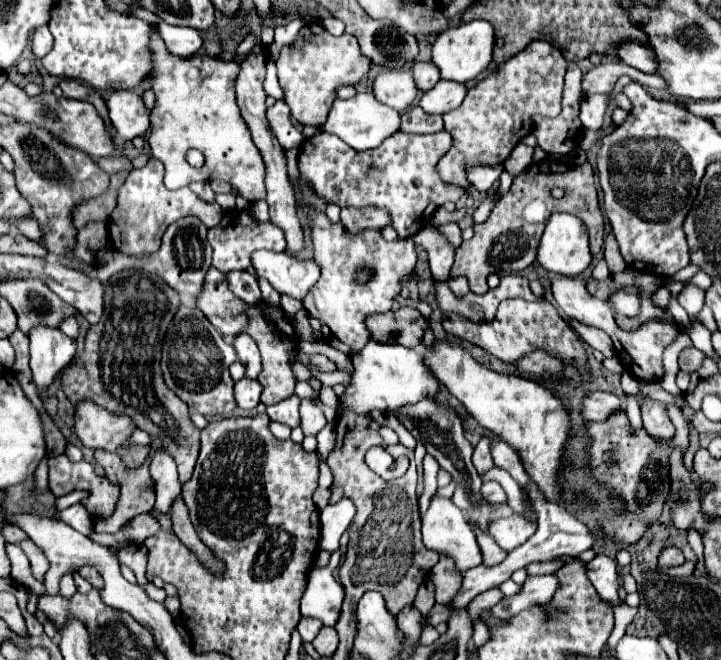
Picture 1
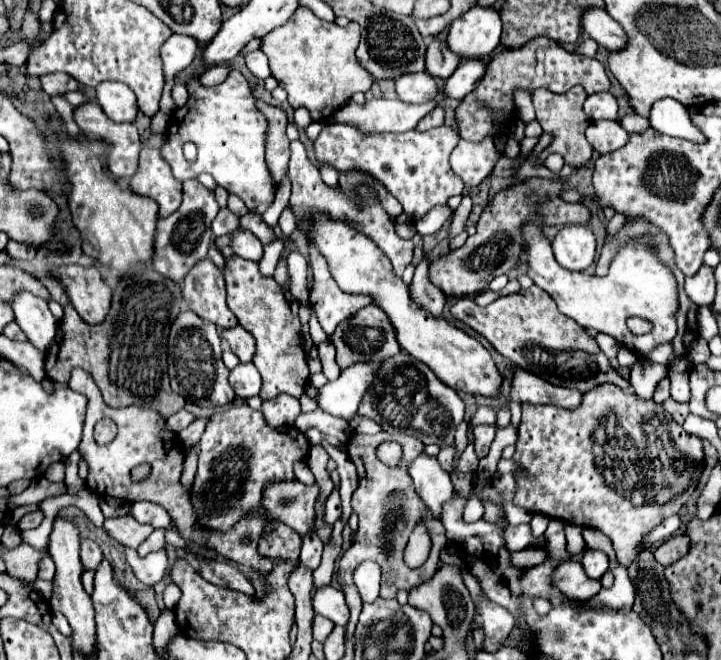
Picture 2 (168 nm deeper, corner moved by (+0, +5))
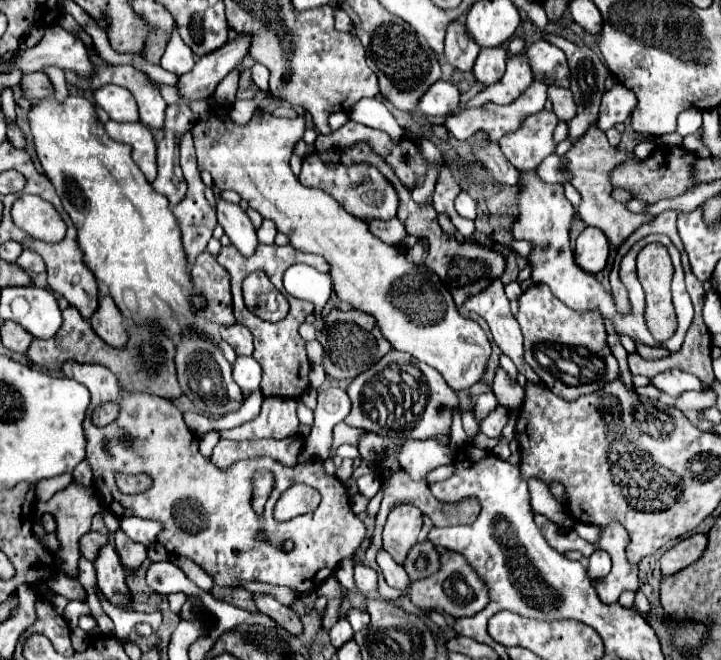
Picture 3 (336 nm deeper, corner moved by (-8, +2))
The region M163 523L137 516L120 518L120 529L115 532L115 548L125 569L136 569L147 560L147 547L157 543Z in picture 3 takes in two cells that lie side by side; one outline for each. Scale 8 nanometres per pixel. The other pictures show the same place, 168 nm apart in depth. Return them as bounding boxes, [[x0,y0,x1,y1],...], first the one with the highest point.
[[120,516,164,548],[115,529,147,569]]

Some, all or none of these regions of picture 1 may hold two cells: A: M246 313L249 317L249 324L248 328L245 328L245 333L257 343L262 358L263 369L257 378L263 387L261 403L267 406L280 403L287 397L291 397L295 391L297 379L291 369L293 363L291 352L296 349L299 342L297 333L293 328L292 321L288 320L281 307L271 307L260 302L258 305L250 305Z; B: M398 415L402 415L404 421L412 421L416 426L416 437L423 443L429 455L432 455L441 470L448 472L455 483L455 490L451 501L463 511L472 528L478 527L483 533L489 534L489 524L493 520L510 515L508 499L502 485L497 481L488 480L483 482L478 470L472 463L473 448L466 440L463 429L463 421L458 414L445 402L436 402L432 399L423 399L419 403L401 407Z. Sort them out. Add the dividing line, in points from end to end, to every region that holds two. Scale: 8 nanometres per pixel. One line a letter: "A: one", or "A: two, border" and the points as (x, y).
A: one
B: two, border (483, 482), (479, 492), (486, 500), (493, 504), (507, 504)

